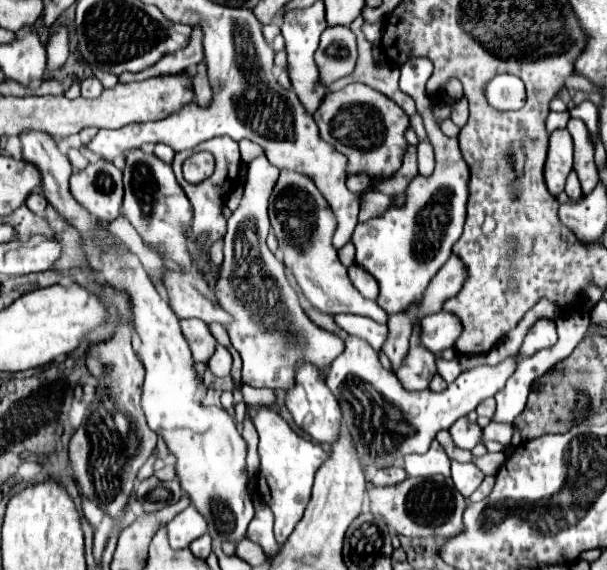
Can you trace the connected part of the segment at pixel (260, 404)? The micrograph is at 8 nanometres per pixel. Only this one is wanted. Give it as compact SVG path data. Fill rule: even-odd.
M242 385L242 395L244 395L244 403L248 409L274 407L276 399L278 399L272 389L254 389L248 385Z

